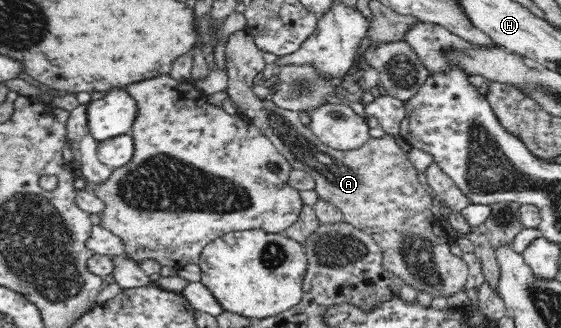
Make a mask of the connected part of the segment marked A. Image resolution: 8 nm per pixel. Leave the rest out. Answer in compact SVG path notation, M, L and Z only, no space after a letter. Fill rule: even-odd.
M245 30L234 32L227 41L225 51L227 92L236 108L240 108L244 118L265 134L274 148L278 150L278 154L281 154L293 169L302 169L310 177L313 177L316 193L343 213L343 222L350 223L353 227L365 231L374 238L378 247L381 247L382 263L386 269L394 272L400 279L414 286L418 291L431 291L433 297L439 293L445 293L450 297L455 291L465 287L468 275L466 262L450 252L450 243L453 240L437 224L438 219L432 213L433 198L418 180L417 169L408 160L404 145L399 138L387 134L381 139L370 137L363 147L356 150L331 149L323 145L312 133L312 130L302 123L299 113L279 108L269 97L259 99L254 94L257 74L263 71L267 65L262 58L263 52L255 44L251 35L248 35Z

